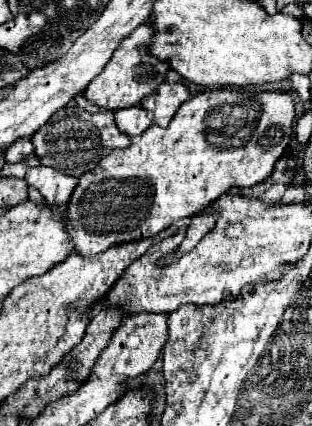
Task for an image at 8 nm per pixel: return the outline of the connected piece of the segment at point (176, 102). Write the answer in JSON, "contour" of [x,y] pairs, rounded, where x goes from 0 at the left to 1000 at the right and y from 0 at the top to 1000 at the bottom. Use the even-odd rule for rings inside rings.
{"contour":[[[526,188],[494,221],[455,235],[455,254],[494,263],[494,291],[532,300],[545,282],[558,277],[564,258],[583,239],[596,239],[609,225],[603,202],[583,192],[538,192]]]}

